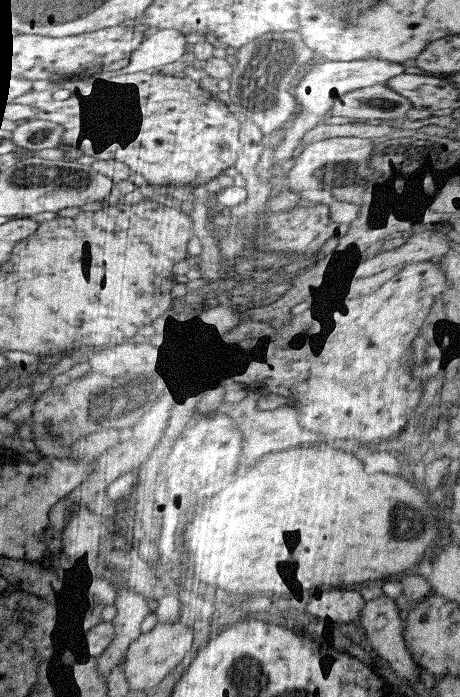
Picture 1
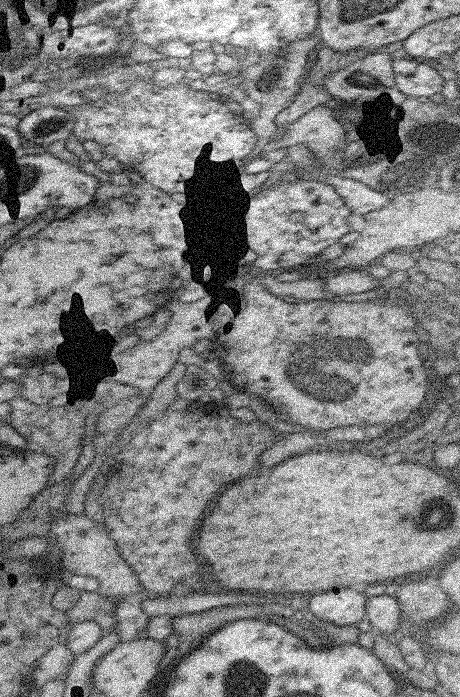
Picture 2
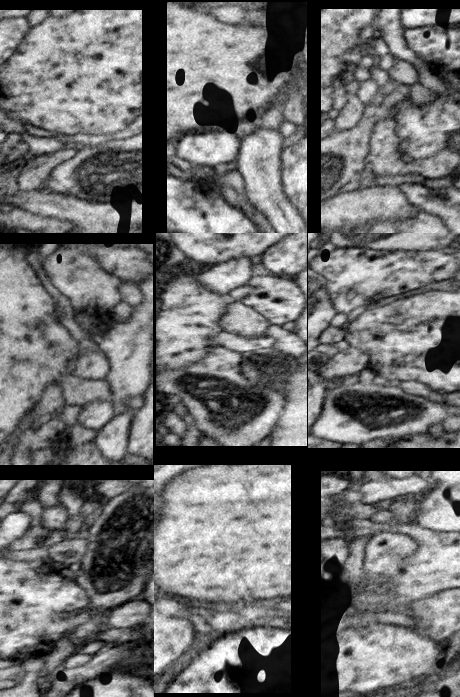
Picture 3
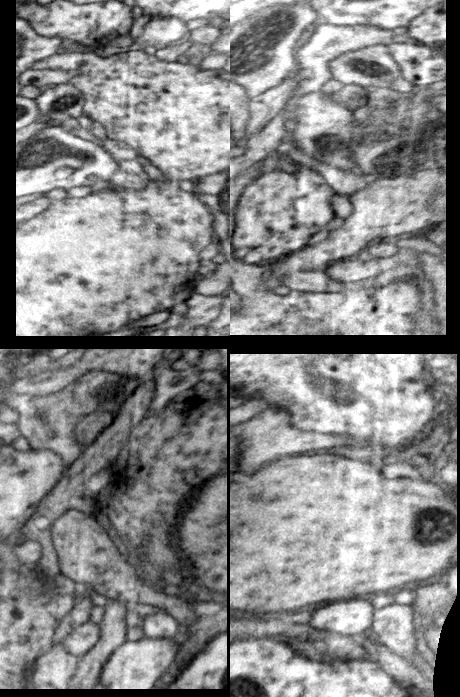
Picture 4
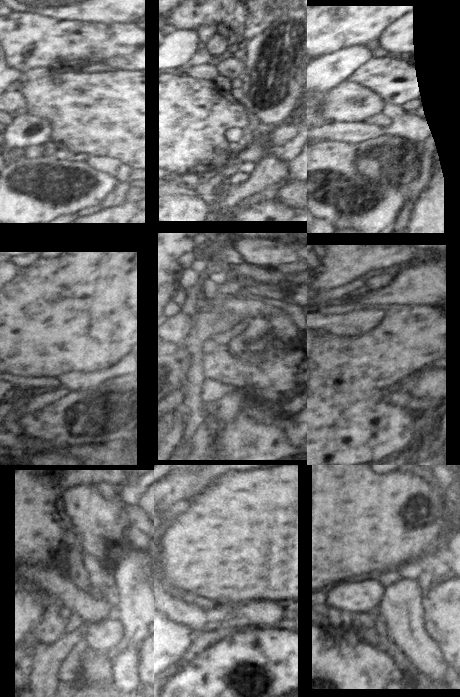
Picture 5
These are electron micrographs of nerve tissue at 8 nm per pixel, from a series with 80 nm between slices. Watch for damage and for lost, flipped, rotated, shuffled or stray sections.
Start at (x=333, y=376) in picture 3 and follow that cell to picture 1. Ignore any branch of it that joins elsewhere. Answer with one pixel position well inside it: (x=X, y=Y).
(x=41, y=135)

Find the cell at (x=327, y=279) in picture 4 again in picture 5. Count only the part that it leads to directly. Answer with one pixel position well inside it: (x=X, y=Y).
(x=358, y=322)

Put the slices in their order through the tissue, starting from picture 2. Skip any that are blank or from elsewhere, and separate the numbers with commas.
2, 4, 1, 5, 3

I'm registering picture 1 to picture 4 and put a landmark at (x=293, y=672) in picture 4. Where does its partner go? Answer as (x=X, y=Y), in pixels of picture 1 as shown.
(x=289, y=654)

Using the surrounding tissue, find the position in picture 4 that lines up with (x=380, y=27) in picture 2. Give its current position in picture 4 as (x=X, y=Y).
(x=381, y=10)

